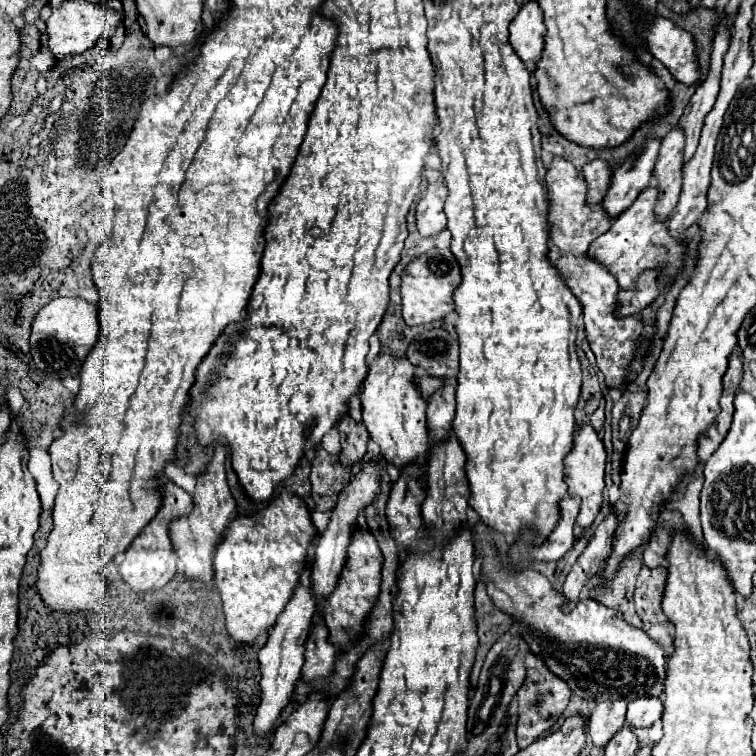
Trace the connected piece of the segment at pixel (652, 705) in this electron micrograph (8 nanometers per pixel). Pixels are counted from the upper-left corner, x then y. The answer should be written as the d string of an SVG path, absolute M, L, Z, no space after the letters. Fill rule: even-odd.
M640 698L628 704L626 722L632 728L648 728L662 716L662 702L660 698Z

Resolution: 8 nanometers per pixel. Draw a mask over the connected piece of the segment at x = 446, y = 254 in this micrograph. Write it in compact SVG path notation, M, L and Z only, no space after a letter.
M432 248L424 254L420 254L416 260L412 260L402 274L402 314L404 322L408 326L416 324L430 324L436 320L442 320L450 312L454 312L454 300L452 294L458 288L462 276L460 276L460 266L452 252Z

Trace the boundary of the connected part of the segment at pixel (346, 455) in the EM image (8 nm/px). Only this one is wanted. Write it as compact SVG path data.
M344 416L338 422L338 432L340 432L340 462L348 468L356 464L356 460L364 458L366 454L366 444L368 444L368 430L364 428L362 422L354 422L350 416Z

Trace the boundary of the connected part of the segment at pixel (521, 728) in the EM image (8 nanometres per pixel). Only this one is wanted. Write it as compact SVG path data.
M528 668L526 672L526 682L516 694L518 698L518 728L516 728L516 738L518 746L526 748L534 740L538 740L542 734L550 732L552 726L558 722L558 718L564 714L572 692L564 680L552 676L552 672L538 672L536 668Z

